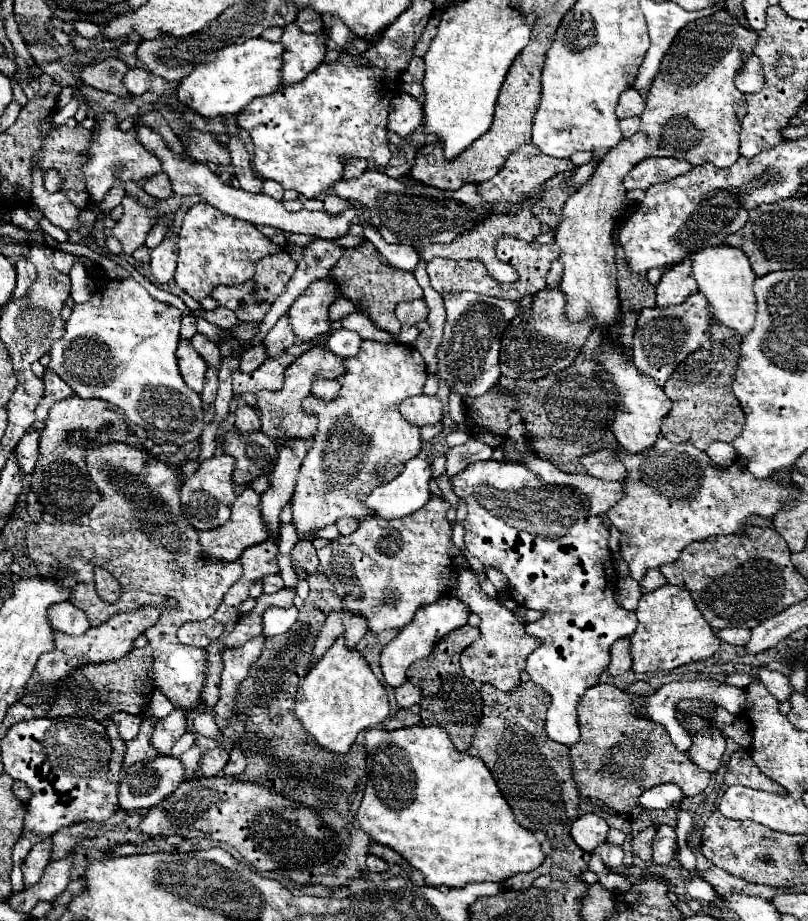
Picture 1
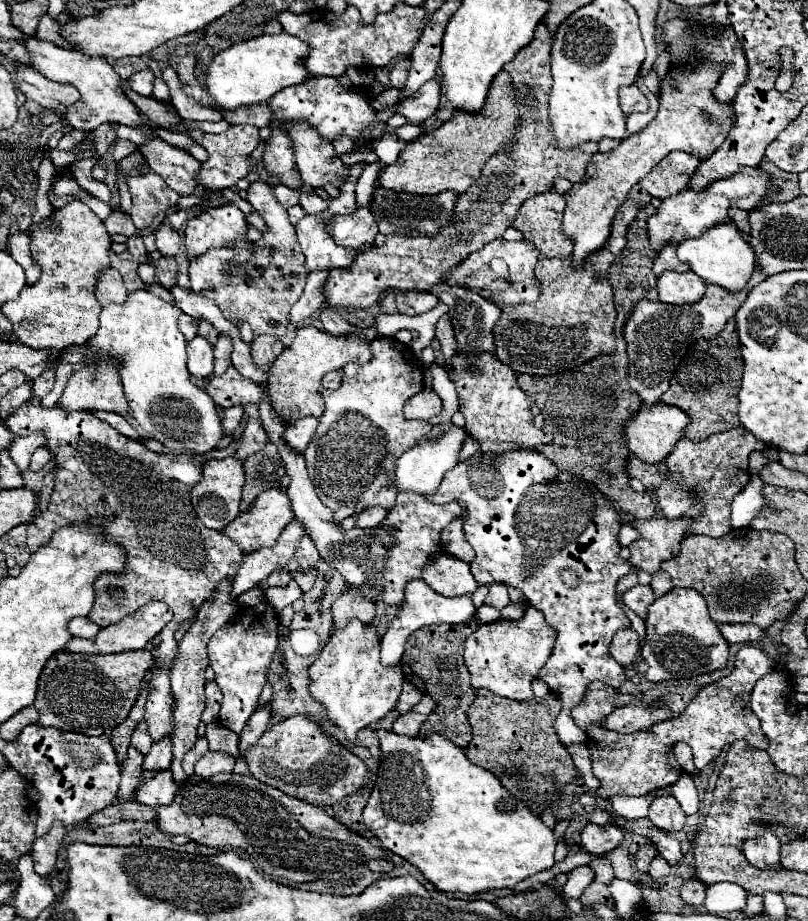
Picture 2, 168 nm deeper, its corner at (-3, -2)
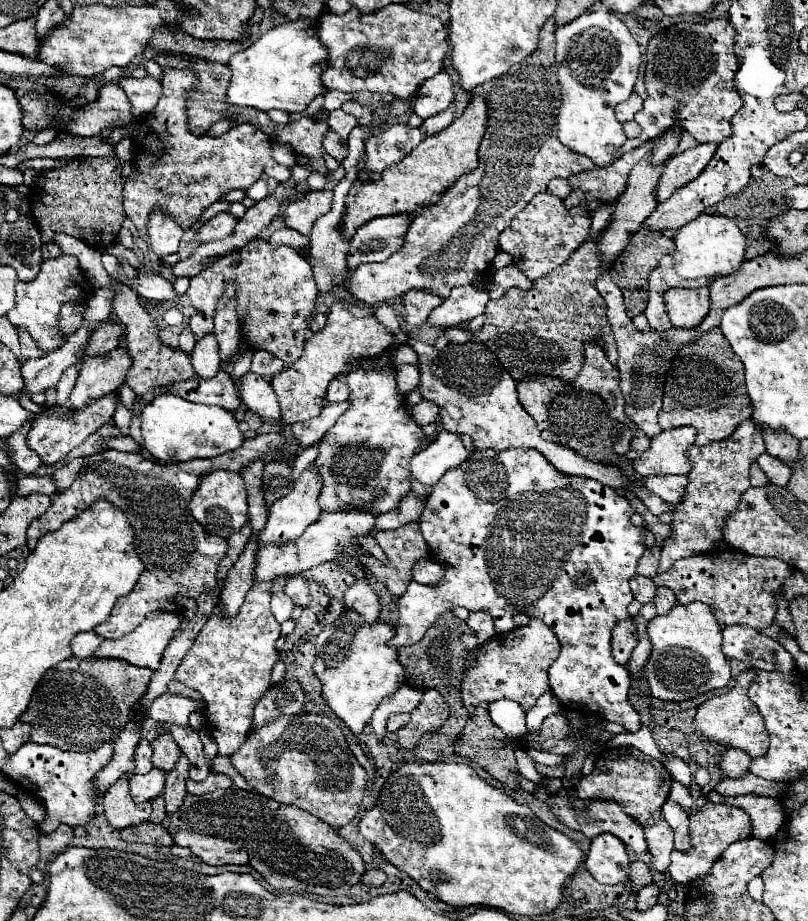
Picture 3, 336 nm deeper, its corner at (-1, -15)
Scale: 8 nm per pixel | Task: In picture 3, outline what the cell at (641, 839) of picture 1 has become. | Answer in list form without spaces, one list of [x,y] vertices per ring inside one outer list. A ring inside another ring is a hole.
[[[641,861],[631,863],[629,881],[631,881],[631,889],[633,889],[633,891],[643,889],[645,885],[649,885],[649,883],[653,881],[653,879],[651,879],[651,869],[649,869],[645,863],[641,863]]]

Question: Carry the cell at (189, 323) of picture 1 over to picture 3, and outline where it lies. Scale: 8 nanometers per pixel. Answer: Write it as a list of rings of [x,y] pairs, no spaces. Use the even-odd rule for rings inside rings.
[[[187,327],[187,329],[183,329],[183,333],[179,335],[179,347],[183,349],[183,351],[187,351],[187,353],[191,353],[193,351],[193,347],[195,347],[195,333]]]

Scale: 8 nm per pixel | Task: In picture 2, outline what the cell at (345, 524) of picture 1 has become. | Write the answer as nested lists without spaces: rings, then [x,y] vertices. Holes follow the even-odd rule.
[[[375,506],[375,508],[367,508],[367,510],[363,510],[361,514],[357,514],[357,524],[355,524],[355,528],[373,528],[373,526],[377,526],[383,518],[387,516],[387,510],[383,510],[383,508],[379,508],[379,506]]]

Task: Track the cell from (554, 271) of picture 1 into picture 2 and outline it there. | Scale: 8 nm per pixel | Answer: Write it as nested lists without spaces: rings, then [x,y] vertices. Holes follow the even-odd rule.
[[[555,190],[543,192],[537,198],[529,198],[525,206],[521,206],[513,226],[521,230],[525,240],[533,242],[545,258],[567,258],[573,244],[561,232],[563,208],[565,196]]]

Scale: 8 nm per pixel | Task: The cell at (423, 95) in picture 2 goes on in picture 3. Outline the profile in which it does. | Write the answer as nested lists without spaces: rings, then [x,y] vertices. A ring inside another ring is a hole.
[[[439,71],[431,79],[427,79],[415,99],[415,115],[421,119],[433,117],[443,111],[453,101],[453,77],[447,71]]]

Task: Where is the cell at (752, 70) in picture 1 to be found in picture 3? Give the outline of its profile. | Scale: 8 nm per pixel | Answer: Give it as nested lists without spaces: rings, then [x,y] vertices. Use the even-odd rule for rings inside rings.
[[[711,19],[707,23],[679,21],[669,29],[659,31],[649,41],[645,53],[645,89],[649,97],[643,101],[639,115],[635,115],[641,133],[639,137],[625,141],[621,155],[659,137],[673,125],[675,117],[681,121],[681,127],[697,139],[697,143],[721,143],[727,139],[731,135],[731,117],[743,107],[733,83],[739,67],[733,47],[735,29],[727,19]]]

